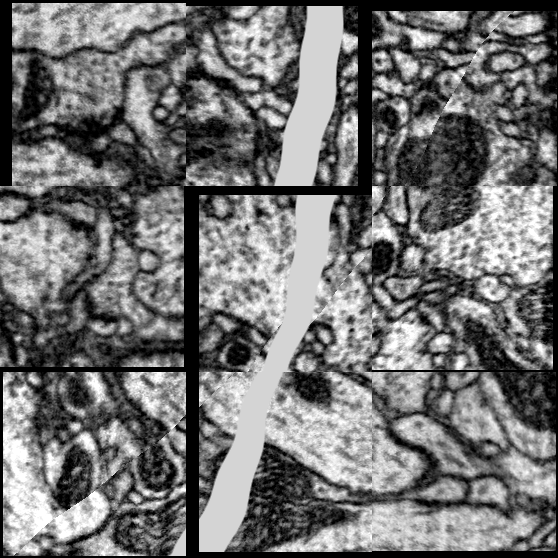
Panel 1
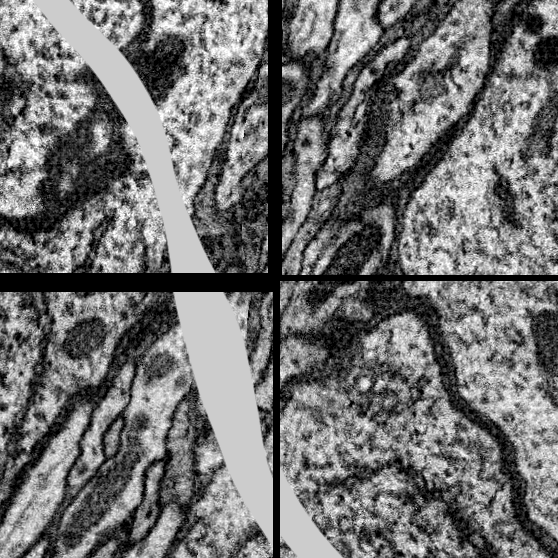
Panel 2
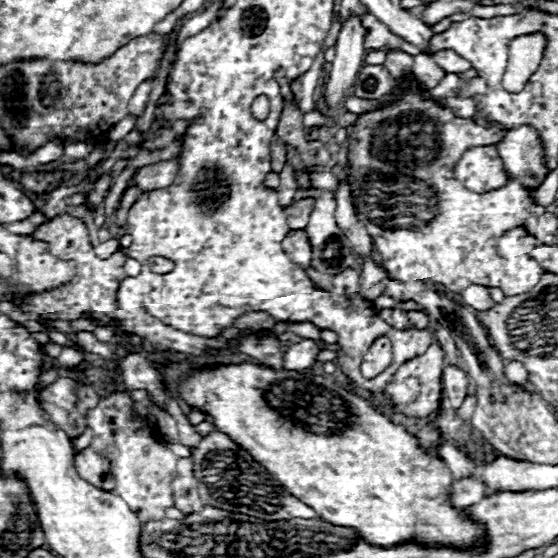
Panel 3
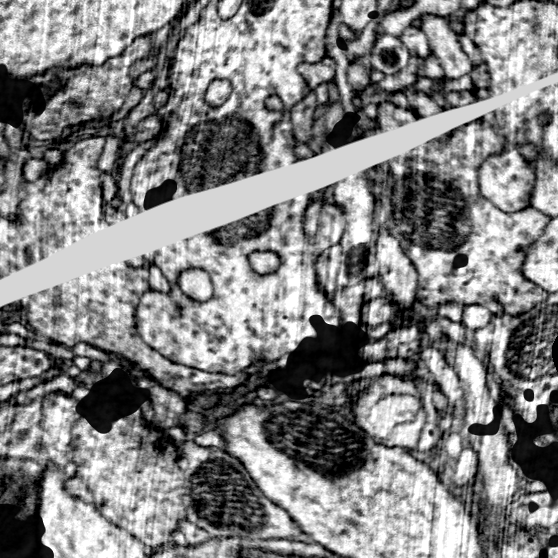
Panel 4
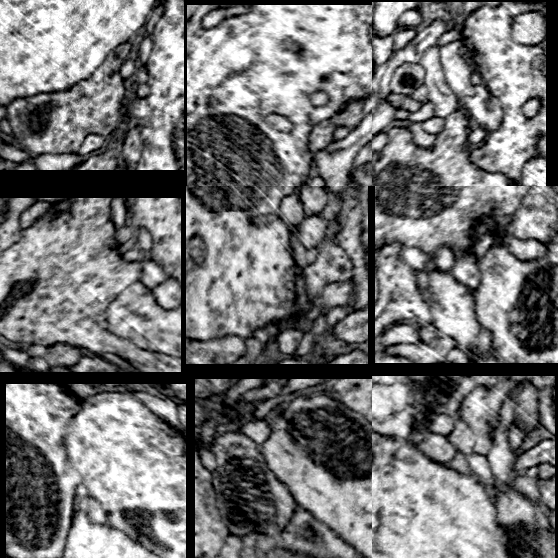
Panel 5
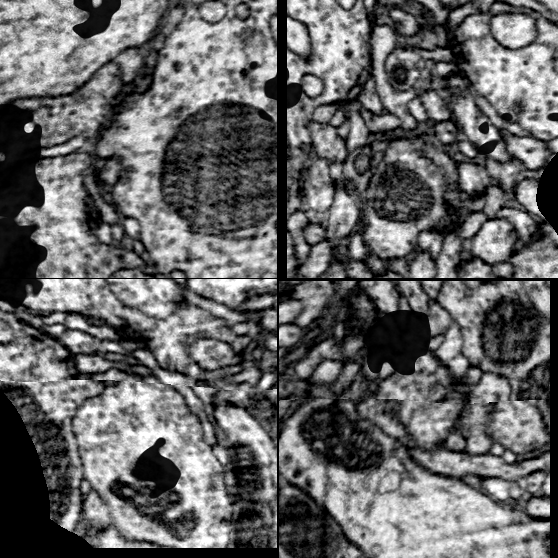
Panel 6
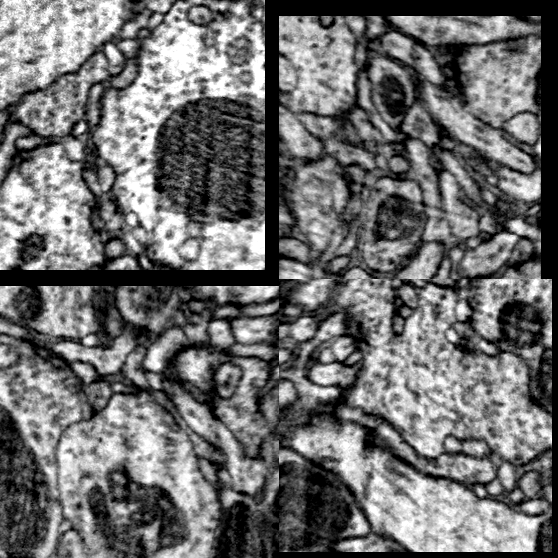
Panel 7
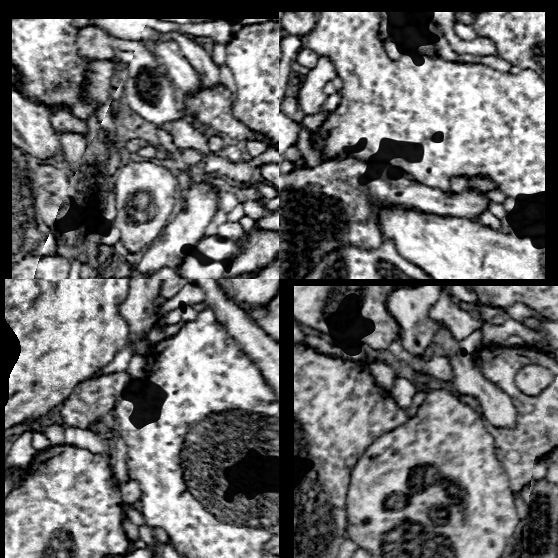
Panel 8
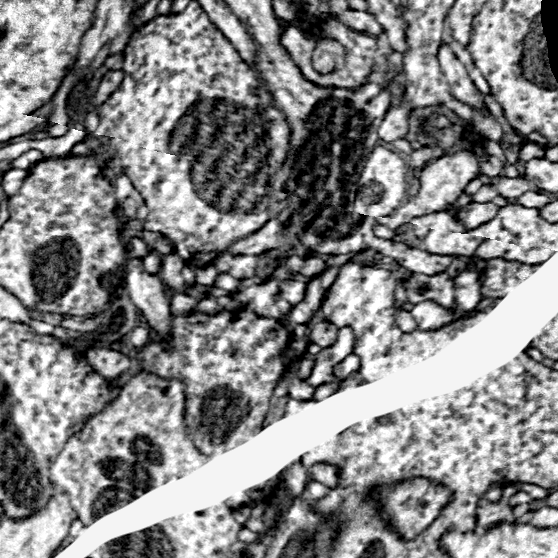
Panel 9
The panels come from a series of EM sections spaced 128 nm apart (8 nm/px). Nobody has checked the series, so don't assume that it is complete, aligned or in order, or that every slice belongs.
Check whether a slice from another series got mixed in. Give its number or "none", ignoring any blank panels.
2

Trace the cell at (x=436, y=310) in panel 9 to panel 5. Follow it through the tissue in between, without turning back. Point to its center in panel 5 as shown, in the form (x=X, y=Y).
(x=399, y=302)

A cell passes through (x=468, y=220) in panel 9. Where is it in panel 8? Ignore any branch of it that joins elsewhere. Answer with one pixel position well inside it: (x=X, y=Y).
(x=228, y=230)

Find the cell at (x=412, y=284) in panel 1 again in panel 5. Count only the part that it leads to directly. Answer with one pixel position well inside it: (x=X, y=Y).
(x=332, y=265)

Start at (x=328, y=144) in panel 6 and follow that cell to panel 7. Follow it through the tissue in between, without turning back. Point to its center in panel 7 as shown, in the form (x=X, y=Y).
(x=301, y=144)

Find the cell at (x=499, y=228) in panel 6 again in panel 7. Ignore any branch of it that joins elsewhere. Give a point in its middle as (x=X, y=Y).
(x=488, y=258)

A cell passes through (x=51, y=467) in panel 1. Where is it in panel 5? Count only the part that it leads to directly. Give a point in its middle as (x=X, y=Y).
(x=93, y=509)

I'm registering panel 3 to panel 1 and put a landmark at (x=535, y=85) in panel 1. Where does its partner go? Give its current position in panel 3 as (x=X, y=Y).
(x=511, y=67)

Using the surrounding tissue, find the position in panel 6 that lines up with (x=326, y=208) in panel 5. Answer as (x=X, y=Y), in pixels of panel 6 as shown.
(x=335, y=209)

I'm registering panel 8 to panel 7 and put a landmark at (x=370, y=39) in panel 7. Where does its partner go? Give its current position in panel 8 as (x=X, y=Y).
(x=123, y=59)

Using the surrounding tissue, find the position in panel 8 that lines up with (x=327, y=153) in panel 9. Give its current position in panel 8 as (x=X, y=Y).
(x=90, y=173)

